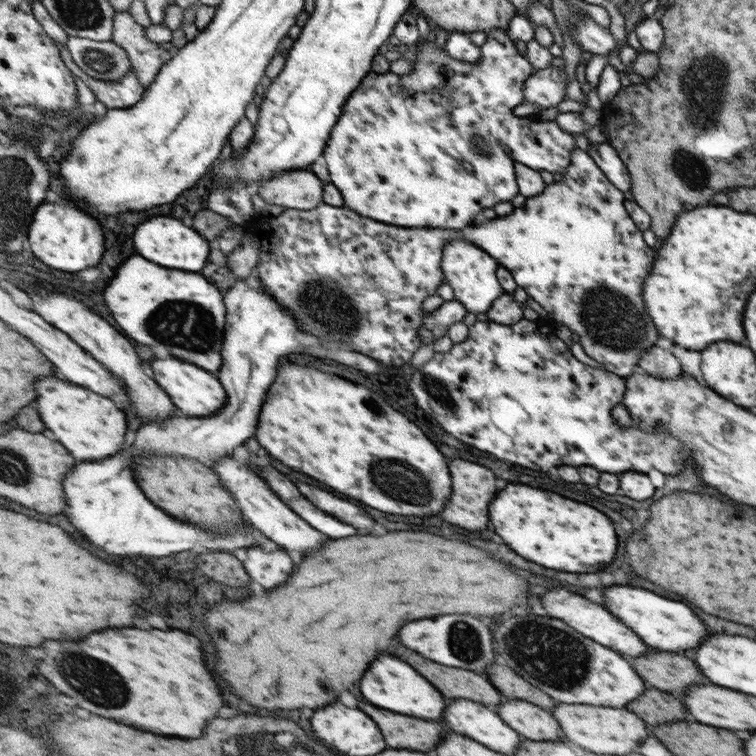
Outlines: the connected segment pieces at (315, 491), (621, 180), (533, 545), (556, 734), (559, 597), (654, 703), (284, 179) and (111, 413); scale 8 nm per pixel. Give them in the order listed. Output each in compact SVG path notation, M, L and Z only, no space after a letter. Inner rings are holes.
M295 480L295 484L299 484L305 498L309 498L313 504L321 506L321 510L333 514L335 518L341 518L341 522L349 522L351 526L357 526L357 530L371 530L373 522L361 508L357 508L345 500L339 500L331 492L321 490L317 486L311 486L311 484L299 482L299 480Z
M589 143L586 153L604 172L605 178L617 187L617 190L629 191L629 176L627 176L624 161L609 144Z
M507 484L505 488L497 490L493 496L493 506L487 510L489 522L493 524L493 532L503 540L505 546L509 546L517 556L535 562L543 568L563 570L563 572L597 572L601 566L609 564L615 552L615 532L609 522L609 518L601 512L597 512L591 506L561 498L557 494L529 488L523 484Z
M506 699L503 706L492 708L497 710L497 714L501 714L500 718L505 718L505 723L509 722L509 726L513 726L513 730L517 730L517 734L525 739L557 740L563 736L557 722L547 712L529 702Z
M549 588L549 590L545 590L539 596L539 604L547 612L549 618L557 618L557 620L565 622L569 628L577 630L579 634L585 634L585 638L593 638L593 642L609 647L611 650L624 656L627 660L651 651L651 647L647 646L645 642L641 642L641 638L633 630L629 630L629 626L623 626L607 610L603 610L601 606L585 600L583 596L571 594L567 590L563 590L563 588Z
M653 687L645 688L635 702L629 702L626 709L643 719L649 726L689 719L678 696Z
M283 170L256 184L264 201L287 209L313 210L324 202L325 182L311 170Z
M47 376L35 382L37 386L37 410L43 414L45 426L55 432L57 440L71 450L71 454L79 460L101 460L105 456L113 456L125 442L127 420L119 405L113 400L95 394L83 386L59 380L55 376Z

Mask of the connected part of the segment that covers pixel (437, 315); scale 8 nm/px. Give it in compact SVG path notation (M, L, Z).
M454 298L450 301L443 301L435 310L427 314L424 326L421 326L421 343L432 343L444 334L447 328L454 322L461 321L467 308Z

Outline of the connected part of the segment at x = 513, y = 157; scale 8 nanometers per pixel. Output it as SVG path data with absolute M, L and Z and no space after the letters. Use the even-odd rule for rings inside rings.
M493 28L486 34L485 42L480 46L480 58L474 64L461 62L460 60L451 58L447 52L441 47L437 47L431 40L420 40L415 46L417 58L412 62L413 67L409 73L405 75L397 75L387 72L379 74L369 72L367 77L359 81L359 84L343 103L341 115L337 117L333 125L332 136L329 139L325 149L324 158L326 166L330 174L330 182L341 193L343 206L355 211L355 213L363 215L365 218L377 218L377 222L389 222L390 225L400 227L413 228L463 228L473 222L475 214L479 214L483 208L489 208L500 202L511 201L518 193L516 186L516 170L515 166L525 165L531 170L547 172L563 173L569 166L571 156L571 148L575 148L575 140L569 132L561 130L555 121L545 121L536 117L536 115L526 115L516 117L511 114L511 109L517 104L523 104L524 83L528 80L533 68L529 66L529 62L517 54L513 42L505 36L505 30L501 28ZM477 136L485 142L487 151L485 153L477 153L473 149L471 138Z

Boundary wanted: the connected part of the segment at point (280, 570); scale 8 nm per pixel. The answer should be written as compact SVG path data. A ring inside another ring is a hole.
M249 548L245 568L265 588L283 584L293 572L293 560L287 552L269 552L265 548Z

